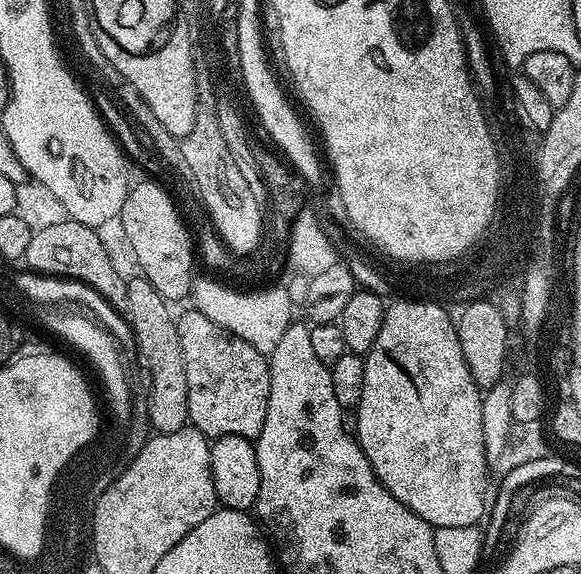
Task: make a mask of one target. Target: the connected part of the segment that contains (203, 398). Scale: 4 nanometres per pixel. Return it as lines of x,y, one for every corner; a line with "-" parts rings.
195,310
179,313
176,329
178,342
182,342
182,362
186,362
191,427
209,438
259,436
262,422
266,422
266,406
270,402
269,357

